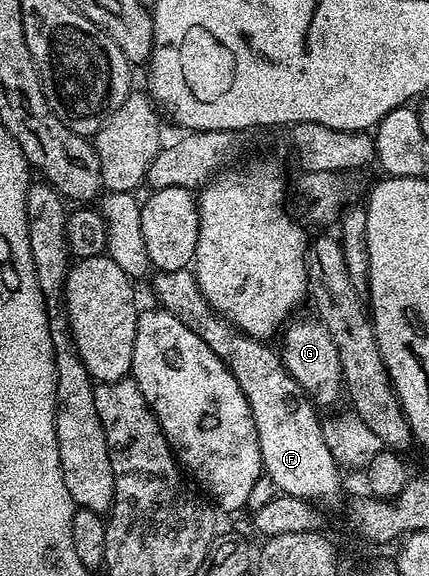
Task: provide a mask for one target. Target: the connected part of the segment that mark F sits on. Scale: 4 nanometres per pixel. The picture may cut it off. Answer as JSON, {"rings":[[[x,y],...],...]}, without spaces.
{"rings":[[[192,269],[170,274],[157,272],[152,275],[152,278],[153,294],[161,301],[158,302],[160,309],[166,310],[168,314],[174,314],[179,321],[187,324],[187,328],[191,328],[191,332],[195,332],[195,336],[199,336],[199,340],[203,340],[207,344],[207,348],[211,348],[211,352],[215,352],[215,356],[219,356],[219,360],[223,360],[223,364],[231,372],[231,376],[235,376],[239,388],[243,388],[243,396],[247,396],[247,404],[251,408],[252,419],[255,420],[256,435],[259,436],[261,464],[266,477],[275,483],[280,493],[293,495],[296,498],[320,502],[319,500],[333,497],[341,486],[340,467],[337,466],[329,448],[323,442],[321,421],[319,414],[316,414],[318,411],[314,403],[287,372],[285,365],[281,362],[280,353],[274,347],[272,350],[264,341],[241,333],[226,318],[222,318],[220,314],[214,312],[207,304],[203,292],[199,292],[197,277],[194,276]]]}

